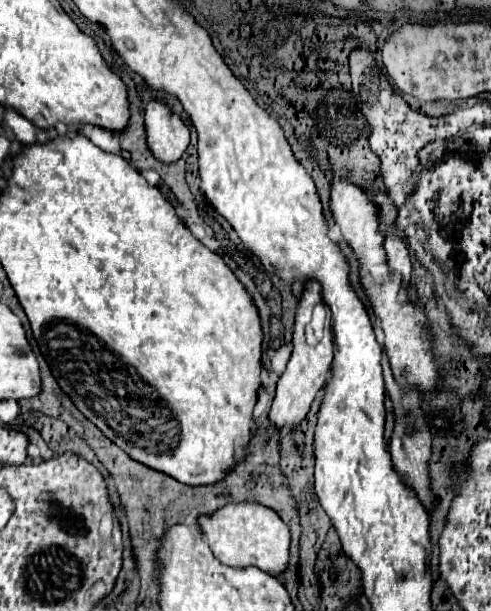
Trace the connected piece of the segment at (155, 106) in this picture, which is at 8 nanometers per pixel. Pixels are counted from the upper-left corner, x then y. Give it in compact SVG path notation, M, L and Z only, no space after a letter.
M150 101L146 105L144 127L148 147L162 163L178 161L190 143L190 131L182 119L158 101Z

